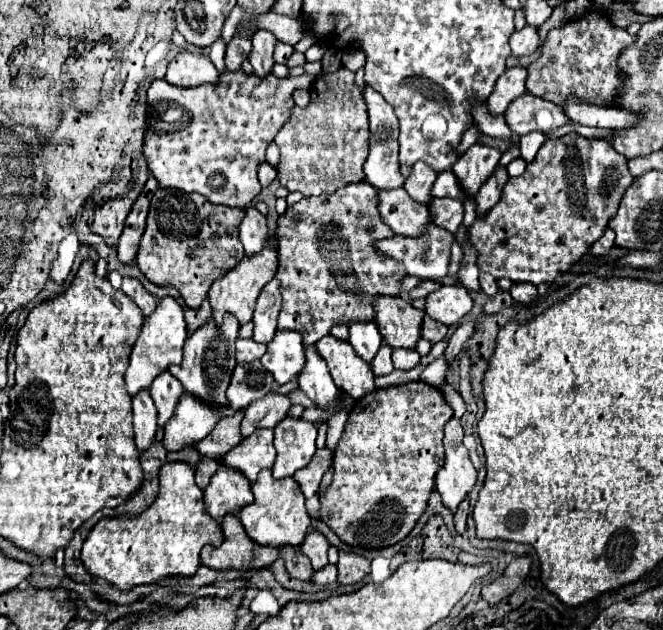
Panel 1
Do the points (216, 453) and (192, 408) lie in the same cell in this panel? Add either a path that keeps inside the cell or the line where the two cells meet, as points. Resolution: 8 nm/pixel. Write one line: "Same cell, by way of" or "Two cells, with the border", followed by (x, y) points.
Two cells, with the border (195, 445), (200, 440), (206, 438), (220, 420), (226, 419), (234, 414), (235, 411)

